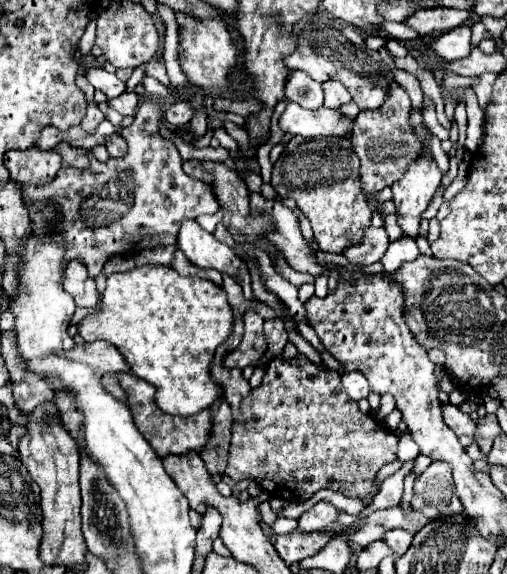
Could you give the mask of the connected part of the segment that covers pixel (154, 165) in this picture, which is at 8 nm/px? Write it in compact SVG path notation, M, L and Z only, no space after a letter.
M146 96L146 98L140 102L140 106L138 106L138 110L136 110L136 114L134 114L134 122L132 122L130 126L126 126L126 128L120 132L122 138L128 142L128 154L126 154L124 158L120 158L120 160L110 158L108 162L102 164L102 162L98 162L98 160L94 158L92 152L88 152L88 156L92 156L90 168L86 168L86 170L62 168L62 170L56 174L56 178L54 178L50 184L46 184L46 186L40 186L40 188L24 186L24 202L26 202L26 204L28 204L28 196L52 196L52 200L56 200L56 204L60 204L60 210L64 212L64 232L66 232L66 236L68 236L68 260L72 260L72 258L82 258L84 264L86 264L86 268L88 268L88 274L90 274L92 278L96 278L96 276L102 272L102 266L106 264L106 260L108 260L110 256L114 256L114 254L134 254L134 252L140 252L140 250L144 250L144 248L154 248L154 246L162 246L162 244L176 244L176 232L178 232L178 228L180 228L180 220L182 220L182 218L196 218L196 216L200 216L200 214L214 214L214 212L218 210L218 202L216 202L216 198L212 196L210 188L208 188L202 180L194 180L194 178L190 178L188 174L184 174L184 170L182 170L182 158L180 158L176 146L174 146L170 140L162 138L160 132L158 132L160 120L162 120L160 102L156 100L156 96Z

